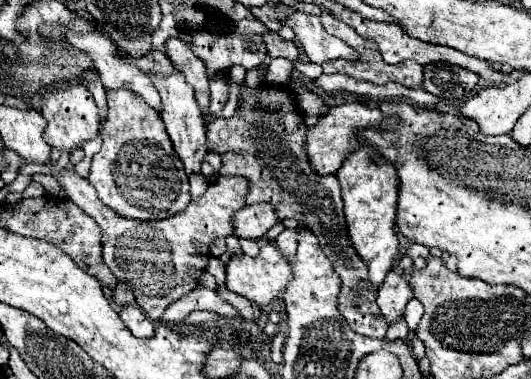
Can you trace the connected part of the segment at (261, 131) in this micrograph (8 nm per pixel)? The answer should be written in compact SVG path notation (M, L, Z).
M268 84L258 88L240 86L240 90L244 104L236 110L236 116L230 120L216 118L206 126L208 150L222 158L220 176L244 176L250 180L246 204L270 202L276 206L276 216L280 220L296 218L300 224L308 224L342 278L342 290L338 296L340 314L356 334L382 340L388 324L376 306L376 288L368 280L368 268L348 240L340 184L332 174L320 176L312 170L304 152L306 124L296 98Z

